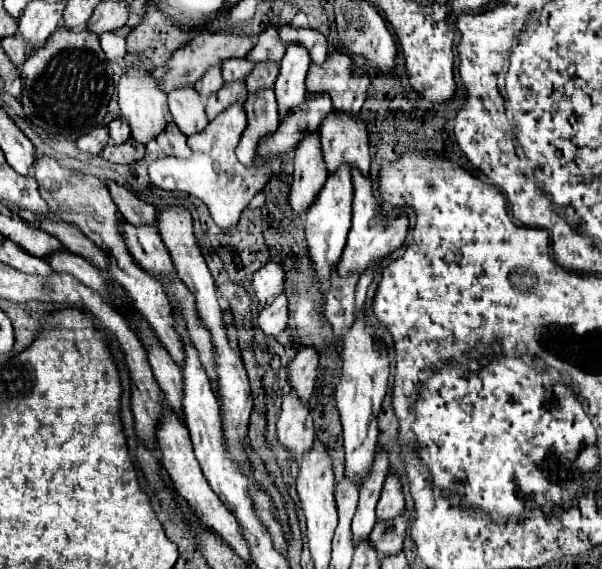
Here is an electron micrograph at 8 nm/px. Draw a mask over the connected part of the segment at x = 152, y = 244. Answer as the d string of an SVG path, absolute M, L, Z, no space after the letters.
M121 218L121 228L123 240L127 240L127 248L131 256L141 264L141 268L151 272L153 276L159 276L159 272L173 272L171 256L163 246L155 226L133 226Z

